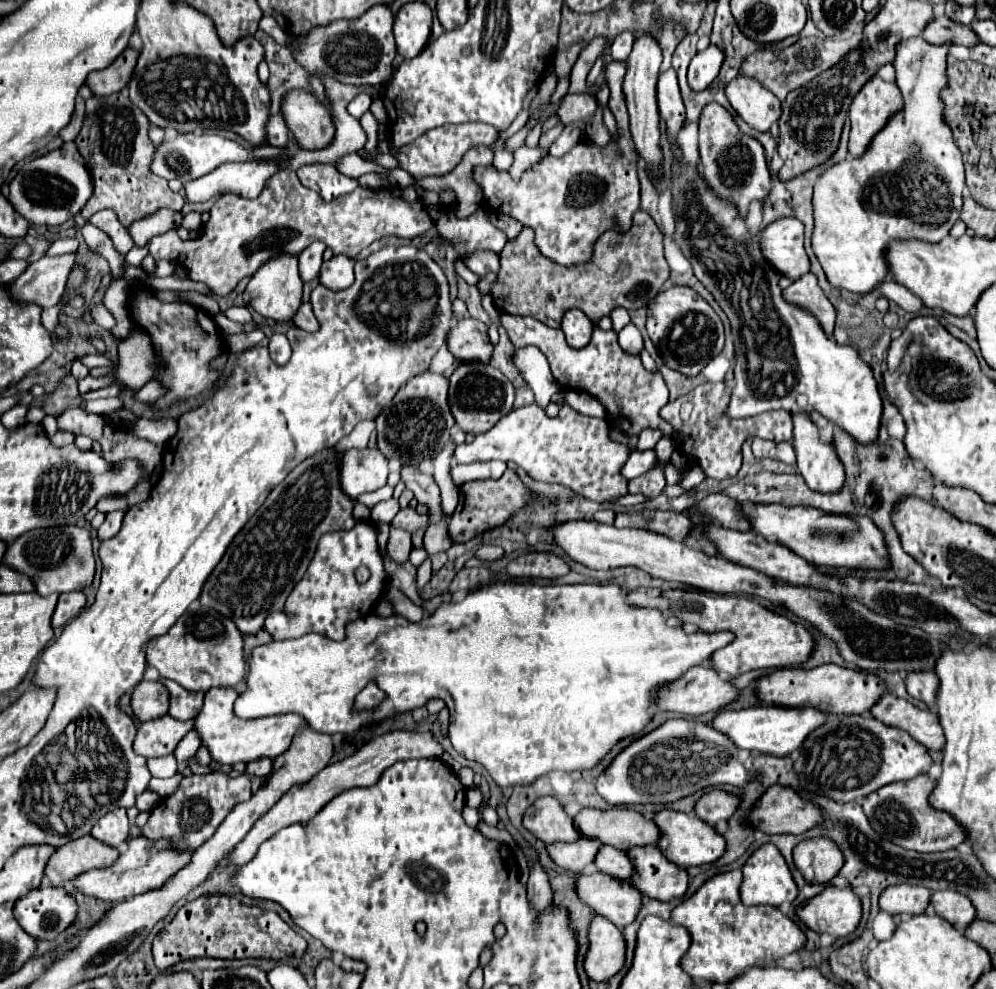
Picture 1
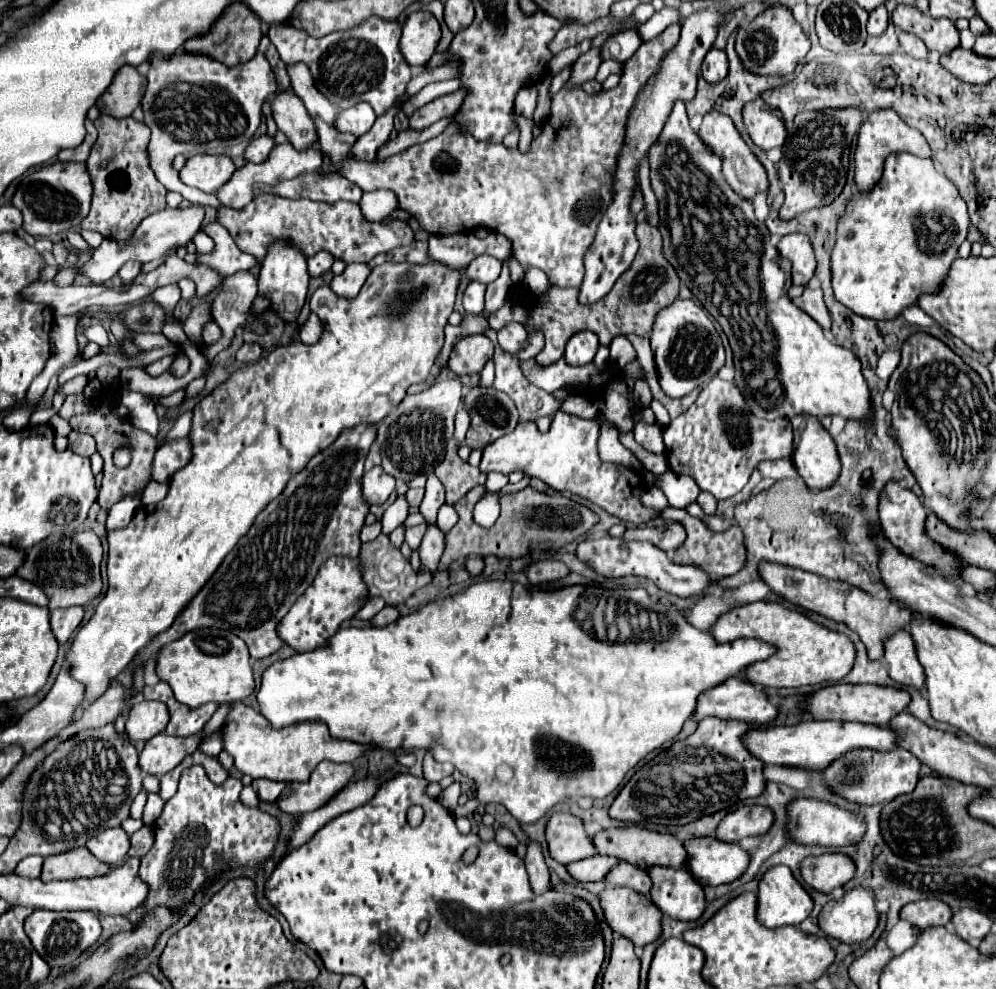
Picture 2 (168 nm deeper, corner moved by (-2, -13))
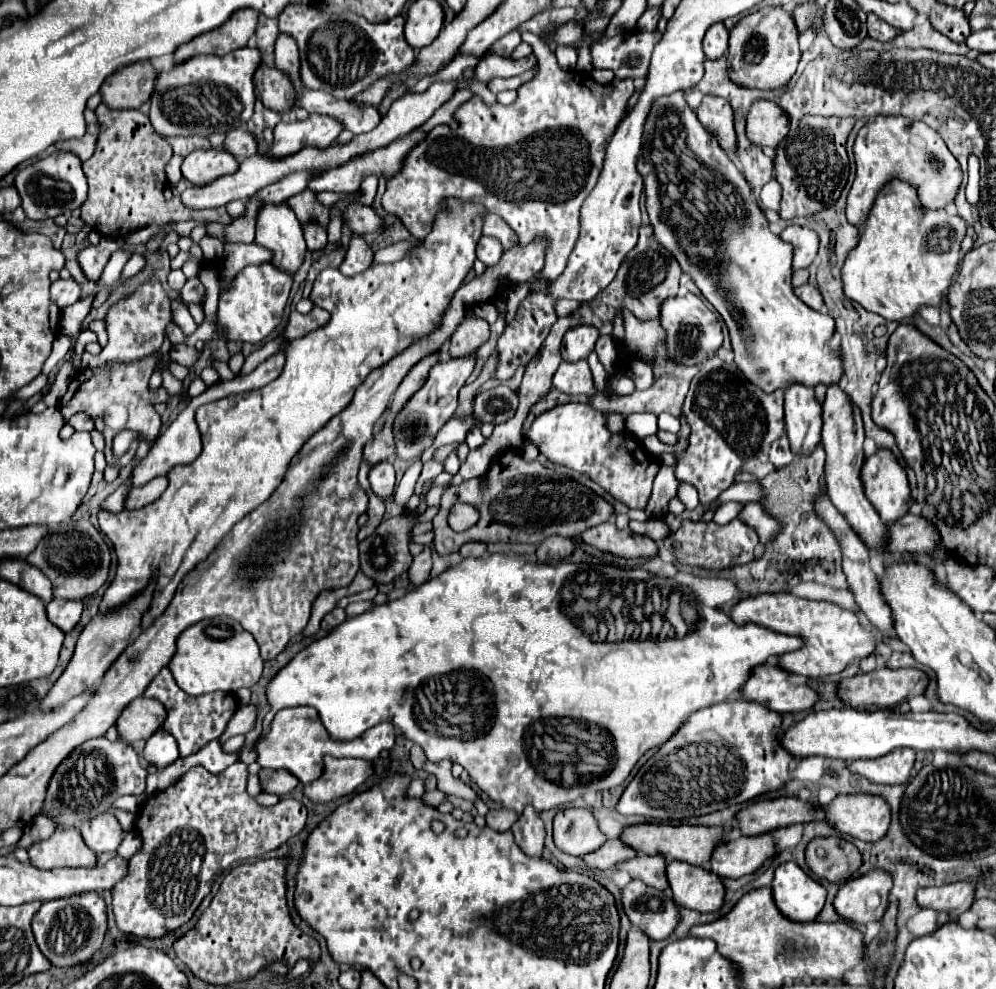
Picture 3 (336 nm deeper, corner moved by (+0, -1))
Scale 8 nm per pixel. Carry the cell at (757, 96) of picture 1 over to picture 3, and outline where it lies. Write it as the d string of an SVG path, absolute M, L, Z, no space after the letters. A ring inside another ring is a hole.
M756 101L746 119L746 137L758 147L778 147L788 135L788 115L780 105Z

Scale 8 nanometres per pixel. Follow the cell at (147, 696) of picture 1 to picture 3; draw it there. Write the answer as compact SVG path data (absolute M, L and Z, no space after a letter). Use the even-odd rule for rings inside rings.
M138 697L122 711L122 715L116 721L116 729L118 735L128 743L140 739L146 741L162 727L164 719L166 719L166 709L158 701Z

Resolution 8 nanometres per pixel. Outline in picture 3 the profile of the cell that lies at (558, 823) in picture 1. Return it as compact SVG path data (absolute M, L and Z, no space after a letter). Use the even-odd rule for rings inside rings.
M564 809L554 819L554 843L560 851L584 857L604 845L606 835L598 829L588 809Z

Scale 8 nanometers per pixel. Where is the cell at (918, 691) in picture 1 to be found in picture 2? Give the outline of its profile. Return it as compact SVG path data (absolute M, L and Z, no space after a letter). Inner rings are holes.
M906 631L896 633L886 643L886 661L890 665L890 677L900 685L910 685L918 689L922 695L926 691L926 675L924 667L918 661L916 647L912 637Z

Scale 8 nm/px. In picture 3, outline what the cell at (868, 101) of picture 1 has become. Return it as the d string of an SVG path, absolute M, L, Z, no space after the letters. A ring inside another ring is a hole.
M876 117L874 121L868 121L858 131L858 137L854 143L854 159L856 159L856 179L848 193L848 205L846 205L846 219L854 227L862 227L866 223L878 191L892 179L900 179L900 181L906 181L912 187L916 187L922 209L944 209L948 203L954 203L954 197L962 185L960 163L948 151L942 137L928 125L924 125L920 121L912 121L908 117Z

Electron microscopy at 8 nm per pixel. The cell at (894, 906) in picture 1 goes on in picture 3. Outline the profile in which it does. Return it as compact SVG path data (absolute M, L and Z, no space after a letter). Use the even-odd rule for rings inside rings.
M958 881L942 887L926 887L918 891L916 901L920 907L930 907L938 913L948 913L952 917L968 911L974 903L974 893L976 893L976 883L968 881Z

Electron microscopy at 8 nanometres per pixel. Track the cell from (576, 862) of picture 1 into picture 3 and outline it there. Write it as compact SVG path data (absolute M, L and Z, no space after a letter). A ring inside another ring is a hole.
M608 839L598 851L586 855L584 861L592 869L610 869L610 867L614 867L614 865L618 865L622 861L634 859L636 855L638 853L630 845L622 843L620 839Z

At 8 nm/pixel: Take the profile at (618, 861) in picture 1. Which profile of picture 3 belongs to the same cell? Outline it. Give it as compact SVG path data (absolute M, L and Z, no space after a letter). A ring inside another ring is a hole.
M638 855L630 861L624 861L618 865L620 869L628 871L632 879L640 879L642 883L654 887L654 889L668 889L666 879L666 859L664 857L648 857Z

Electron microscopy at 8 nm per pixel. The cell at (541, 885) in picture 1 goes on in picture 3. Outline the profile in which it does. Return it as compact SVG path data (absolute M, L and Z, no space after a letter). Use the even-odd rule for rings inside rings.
M526 807L520 815L520 819L512 825L512 833L516 843L526 851L526 855L542 857L544 847L544 823L540 815L534 811L534 807Z

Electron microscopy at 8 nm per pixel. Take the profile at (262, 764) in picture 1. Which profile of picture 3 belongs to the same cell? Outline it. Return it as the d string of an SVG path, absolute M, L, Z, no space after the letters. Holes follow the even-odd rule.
M262 769L260 771L260 783L262 783L262 789L266 793L272 793L272 795L286 795L290 793L300 781L290 773L290 771L270 771L270 769Z

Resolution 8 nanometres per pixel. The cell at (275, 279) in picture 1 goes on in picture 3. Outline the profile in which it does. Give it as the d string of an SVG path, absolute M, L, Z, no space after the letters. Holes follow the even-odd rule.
M264 203L256 215L256 239L254 243L270 247L274 251L272 263L288 273L296 273L306 255L306 243L302 237L302 223L286 203Z

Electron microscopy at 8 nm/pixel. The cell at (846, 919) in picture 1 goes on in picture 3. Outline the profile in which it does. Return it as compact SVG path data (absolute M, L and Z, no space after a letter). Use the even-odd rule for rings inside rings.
M870 869L868 873L846 881L836 899L834 909L848 921L856 925L866 925L870 921L882 919L888 907L888 895L892 889L892 875L884 869ZM870 897L880 897L878 905L870 905Z

